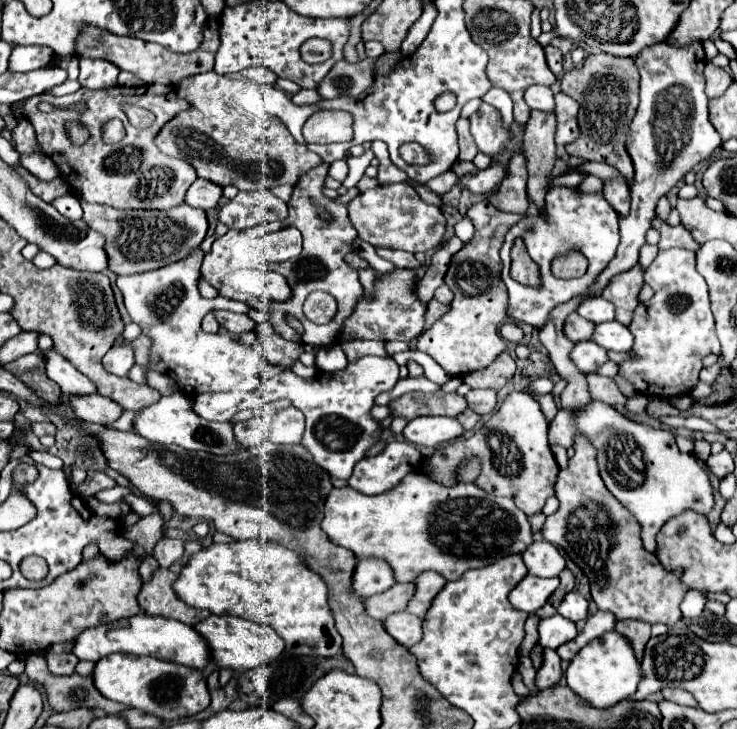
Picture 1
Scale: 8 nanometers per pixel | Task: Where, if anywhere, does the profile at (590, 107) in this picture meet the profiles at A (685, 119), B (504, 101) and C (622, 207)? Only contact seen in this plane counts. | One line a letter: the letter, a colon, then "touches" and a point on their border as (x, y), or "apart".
A: touches (631, 119)
B: apart
C: touches (625, 180)

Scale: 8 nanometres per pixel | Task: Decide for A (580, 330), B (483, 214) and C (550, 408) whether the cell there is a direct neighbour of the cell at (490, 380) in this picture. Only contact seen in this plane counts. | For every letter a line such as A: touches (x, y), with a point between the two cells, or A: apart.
A: apart
B: touches (486, 366)
C: apart

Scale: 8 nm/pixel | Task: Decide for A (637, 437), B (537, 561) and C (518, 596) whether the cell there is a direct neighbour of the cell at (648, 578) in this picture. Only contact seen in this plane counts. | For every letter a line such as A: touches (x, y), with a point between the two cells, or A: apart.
A: touches (614, 495)
B: touches (557, 546)
C: apart

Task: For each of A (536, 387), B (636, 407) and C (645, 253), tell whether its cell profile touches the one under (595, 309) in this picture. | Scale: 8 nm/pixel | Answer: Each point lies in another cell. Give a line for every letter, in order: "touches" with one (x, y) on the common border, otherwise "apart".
A: apart
B: apart
C: apart

